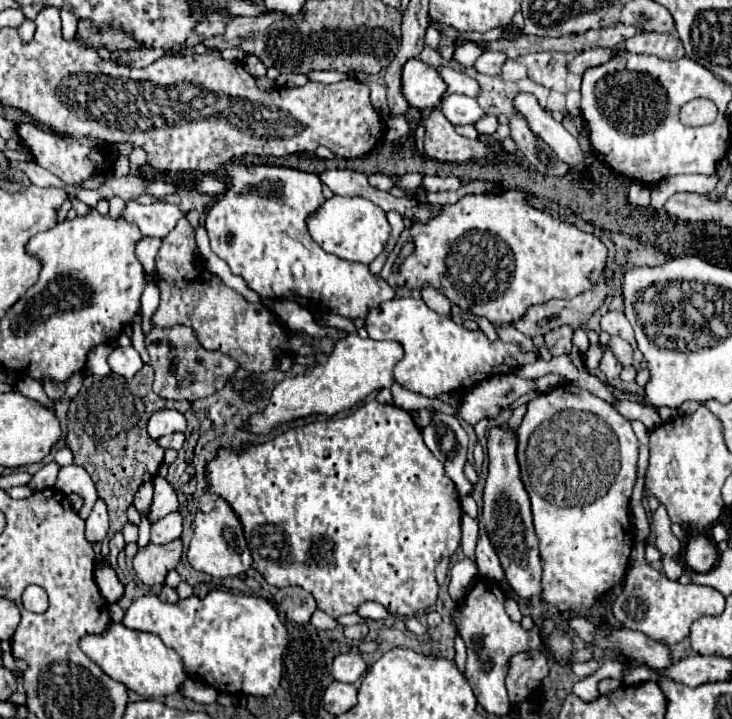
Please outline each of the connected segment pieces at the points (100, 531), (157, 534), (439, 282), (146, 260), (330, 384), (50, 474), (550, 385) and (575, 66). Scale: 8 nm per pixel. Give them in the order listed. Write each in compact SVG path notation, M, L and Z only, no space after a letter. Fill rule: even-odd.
M96 501L90 517L86 519L86 539L90 543L102 543L108 533L108 511L104 501Z
M178 511L162 517L152 525L152 543L154 545L166 545L170 541L180 539L182 535L182 517Z
M504 191L498 195L466 195L454 205L438 205L440 215L428 225L412 225L404 229L394 251L386 259L380 277L392 287L406 285L420 289L422 285L434 285L462 311L470 311L476 317L486 317L492 323L508 325L522 317L528 305L544 303L550 299L570 299L592 287L596 277L604 271L606 247L600 239L578 227L530 207L526 193ZM408 241L414 241L414 251L402 259L396 269L396 259Z
M144 237L136 245L136 257L142 263L146 275L150 275L150 277L154 277L154 259L156 259L156 253L160 249L160 243L162 241L158 237Z
M358 333L346 335L336 343L334 351L312 371L304 375L284 379L272 391L272 399L268 401L262 413L254 413L246 419L244 429L248 433L268 435L276 427L290 423L294 419L310 417L310 415L338 415L342 411L352 409L356 403L364 401L372 391L380 391L394 383L392 367L404 357L402 347L396 341L374 341L360 339Z
M50 463L50 465L42 467L36 475L32 475L28 487L30 487L32 491L50 489L50 487L54 487L54 483L56 483L56 475L58 475L58 465L56 465L56 463Z
M508 373L508 375L494 375L494 377L490 377L490 379L480 381L478 385L474 385L474 387L468 391L468 395L462 399L458 417L460 417L462 421L466 421L468 425L476 425L476 423L482 421L482 419L496 419L496 417L502 415L514 401L518 401L522 395L526 395L526 393L530 393L530 391L534 391L534 389L540 389L542 393L546 393L546 391L560 386L563 382L564 379L554 373L548 373L544 375L544 377L540 377L540 379L536 379L536 381L534 381L534 379L522 379L522 377L518 377L518 375L512 375L512 373Z
M596 47L596 49L588 49L576 55L576 59L570 63L570 71L582 75L586 69L596 67L596 65L604 65L606 61L610 61L610 57L614 57L614 53L618 53L618 49L604 49L604 47Z

